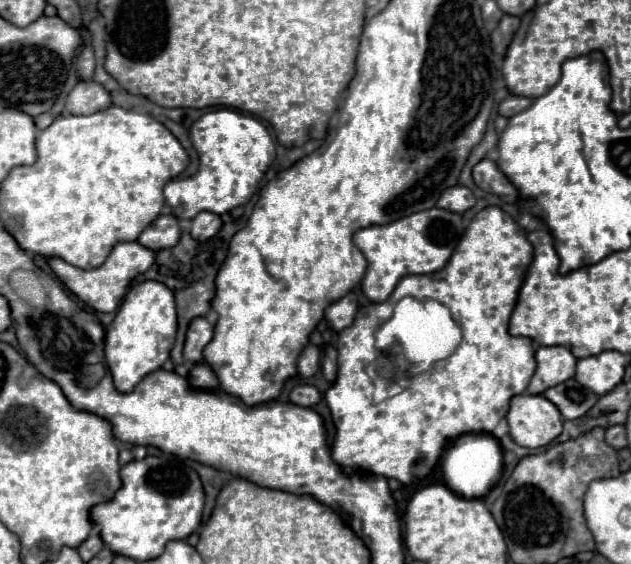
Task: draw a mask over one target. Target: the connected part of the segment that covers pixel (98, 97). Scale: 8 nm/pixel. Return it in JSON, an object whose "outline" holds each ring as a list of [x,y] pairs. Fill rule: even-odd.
{"outline":[[[79,82],[65,100],[67,114],[91,114],[111,106],[109,92],[97,82]]]}

